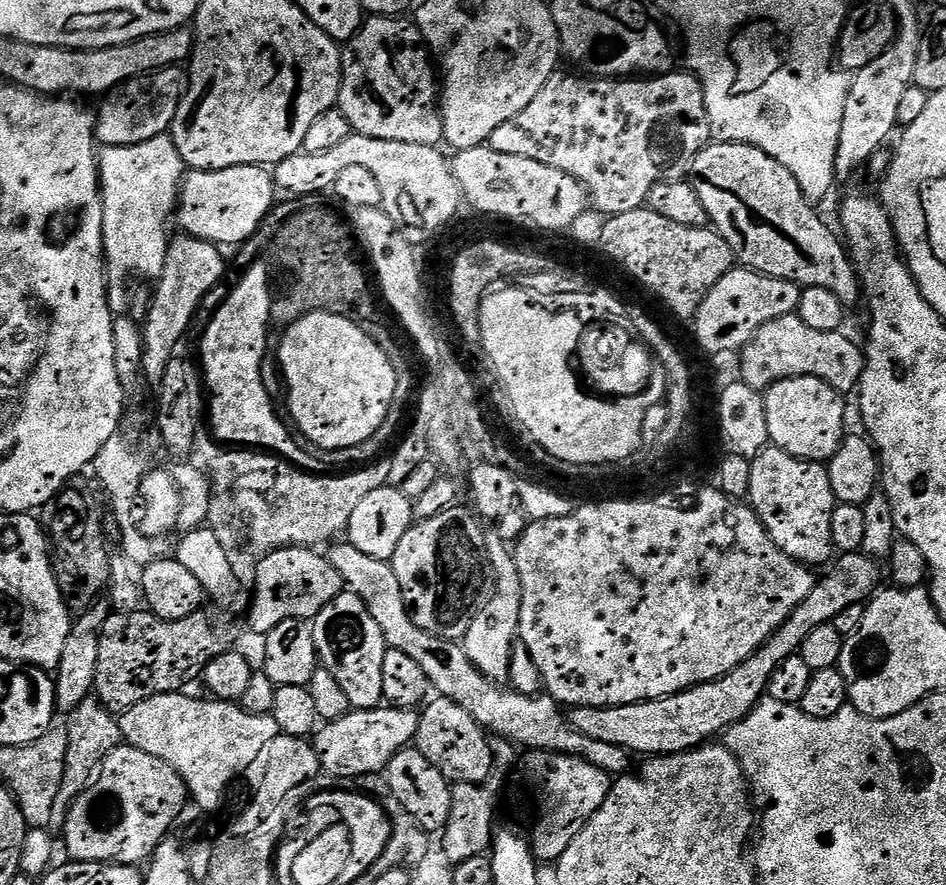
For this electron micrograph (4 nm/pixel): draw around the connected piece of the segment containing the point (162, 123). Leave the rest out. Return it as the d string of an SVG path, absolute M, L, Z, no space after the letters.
M183 67L163 68L147 76L139 76L137 80L129 80L122 90L116 90L107 97L108 100L100 108L100 116L95 117L94 131L97 141L107 147L138 146L154 138L165 135L174 122L174 114L178 110L180 100L188 88L188 77Z

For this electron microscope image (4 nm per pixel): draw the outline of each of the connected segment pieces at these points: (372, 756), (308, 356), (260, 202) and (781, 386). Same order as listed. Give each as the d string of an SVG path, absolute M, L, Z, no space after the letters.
M381 706L371 710L353 710L347 716L329 720L323 725L324 729L317 734L316 740L314 739L314 751L319 767L323 771L325 768L334 779L344 780L344 782L351 782L354 777L362 774L383 773L390 758L394 758L394 754L398 754L398 750L409 747L415 741L419 721L419 711L391 706Z
M312 312L283 329L278 340L280 368L284 371L284 384L288 387L288 408L292 411L291 423L300 427L299 435L304 435L309 445L317 444L328 452L356 448L368 439L373 439L394 402L394 366L384 351L373 342L371 335L359 327L363 328L355 319L347 316L335 316L332 312Z
M258 164L246 166L234 166L226 170L214 170L213 172L189 171L183 177L183 185L180 189L178 203L178 218L185 233L196 236L200 240L209 240L217 246L224 244L240 244L248 240L260 228L260 223L268 216L272 208L272 199L278 196L278 189L274 183L274 176L267 167Z
M796 376L792 380L779 380L777 384L773 384L763 393L763 398L771 447L780 448L786 454L799 460L815 460L817 462L831 460L846 435L846 429L844 429L845 397L841 393L835 392L824 380L813 376Z

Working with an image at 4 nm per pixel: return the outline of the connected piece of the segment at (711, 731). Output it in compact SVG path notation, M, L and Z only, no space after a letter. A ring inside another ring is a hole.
M859 551L845 552L839 559L827 569L829 572L825 576L817 579L814 590L810 590L806 596L806 602L802 602L802 606L798 606L794 614L786 618L784 625L764 643L764 647L726 675L657 700L643 700L613 708L573 707L572 714L570 712L571 724L595 741L622 747L629 754L641 752L644 758L672 756L676 752L691 752L694 748L707 745L713 738L745 720L756 703L765 699L770 674L774 674L776 667L786 658L799 653L802 642L806 642L806 634L810 634L814 626L831 624L838 614L842 614L842 610L846 610L846 606L864 604L877 594L882 583L880 568L876 565L879 563L873 557Z

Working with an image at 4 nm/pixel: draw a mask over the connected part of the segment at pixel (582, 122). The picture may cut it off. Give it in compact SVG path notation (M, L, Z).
M558 70L538 90L538 98L522 110L522 114L514 114L510 122L502 122L494 134L486 141L487 147L498 150L498 154L514 154L518 158L534 158L534 162L542 162L542 166L554 166L554 170L562 170L562 174L570 174L584 187L585 193L591 197L590 204L601 212L601 217L607 218L617 216L618 214L630 214L630 210L638 210L645 207L648 203L650 190L662 182L674 182L675 180L684 180L691 173L694 158L707 148L713 139L712 127L706 114L706 102L704 101L704 91L700 85L700 79L692 75L687 70L673 70L663 74L653 75L651 78L599 78L600 80L591 80L588 76L571 76L564 70Z

